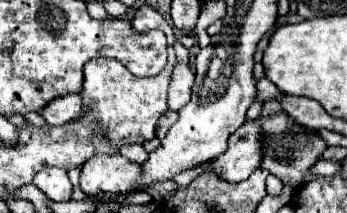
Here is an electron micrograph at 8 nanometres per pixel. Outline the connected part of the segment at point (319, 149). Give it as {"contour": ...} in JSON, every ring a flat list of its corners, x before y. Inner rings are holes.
{"contour":[[278,112,270,118,258,118,258,122,264,128,264,158,262,158,262,168,266,168,270,174,278,176,278,178,288,178,292,188,298,188,304,178,308,176,308,168,322,156,322,152,326,150,326,142,314,134,306,134,306,132,296,132,292,134,292,128,298,130,300,124,296,124,286,112]]}

